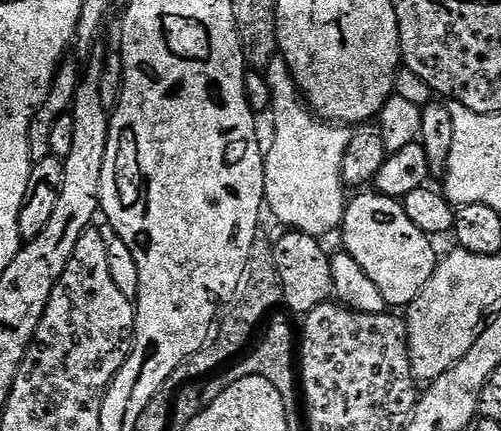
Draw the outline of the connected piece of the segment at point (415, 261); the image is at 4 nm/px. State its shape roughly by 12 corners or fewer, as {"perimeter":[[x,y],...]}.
{"perimeter":[[349,200],[345,252],[387,306],[408,307],[440,260],[401,200]]}

